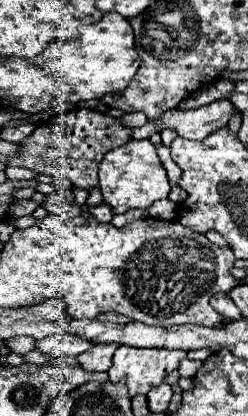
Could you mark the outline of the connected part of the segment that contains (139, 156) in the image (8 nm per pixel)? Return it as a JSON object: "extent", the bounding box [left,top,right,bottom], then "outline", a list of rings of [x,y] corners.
{"extent":[98,139,170,213],"outline":[[[148,139],[128,141],[118,149],[112,149],[100,161],[98,185],[104,201],[112,207],[112,213],[126,213],[128,209],[148,209],[154,201],[166,199],[170,193],[166,169],[156,155],[156,147]]]}

